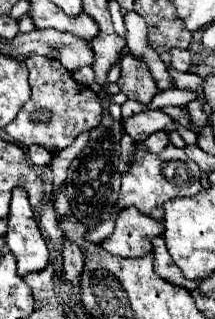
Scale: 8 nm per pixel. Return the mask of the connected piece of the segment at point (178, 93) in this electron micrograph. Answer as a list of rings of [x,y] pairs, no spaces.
[[[168,89],[168,91],[162,91],[162,93],[158,93],[154,99],[152,99],[152,103],[150,103],[150,107],[148,109],[162,109],[164,105],[166,107],[184,107],[186,103],[190,103],[190,101],[194,101],[198,95],[196,95],[196,91],[192,91],[192,89]]]

